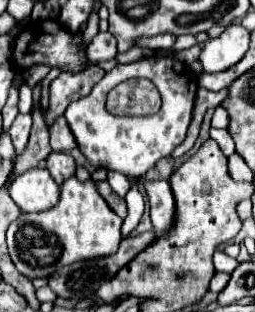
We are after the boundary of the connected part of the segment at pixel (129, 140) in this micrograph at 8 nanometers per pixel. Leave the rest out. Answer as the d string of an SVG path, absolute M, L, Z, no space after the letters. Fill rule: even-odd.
M143 57L129 65L117 65L105 77L93 87L91 95L87 99L73 101L67 111L65 119L69 123L69 129L77 141L79 151L87 157L91 165L101 165L109 171L123 173L131 189L124 197L127 203L127 217L123 221L121 233L123 237L131 237L131 231L137 227L141 215L144 213L145 202L139 191L139 179L163 157L169 157L173 149L185 139L187 127L191 123L191 111L193 101L197 93L197 77L191 67L181 65L179 61L171 57ZM131 77L145 77L155 83L155 87L161 93L163 105L161 111L149 117L113 117L105 109L105 97L111 91L111 87L119 85L121 81L127 81Z

